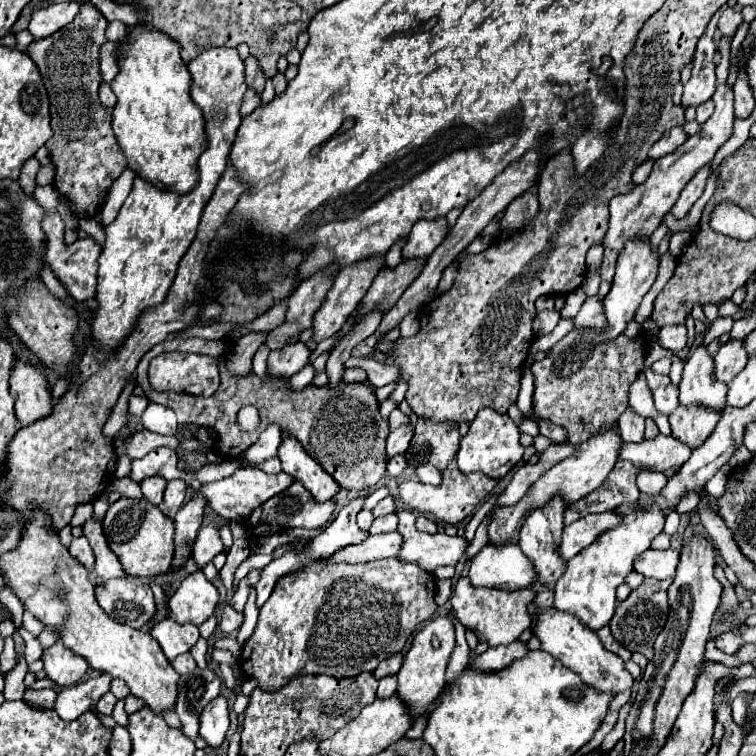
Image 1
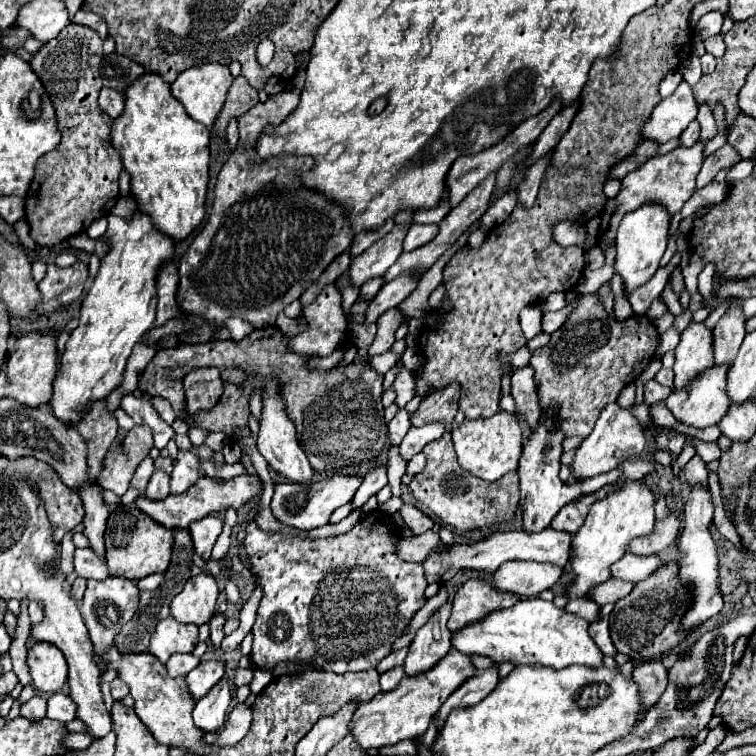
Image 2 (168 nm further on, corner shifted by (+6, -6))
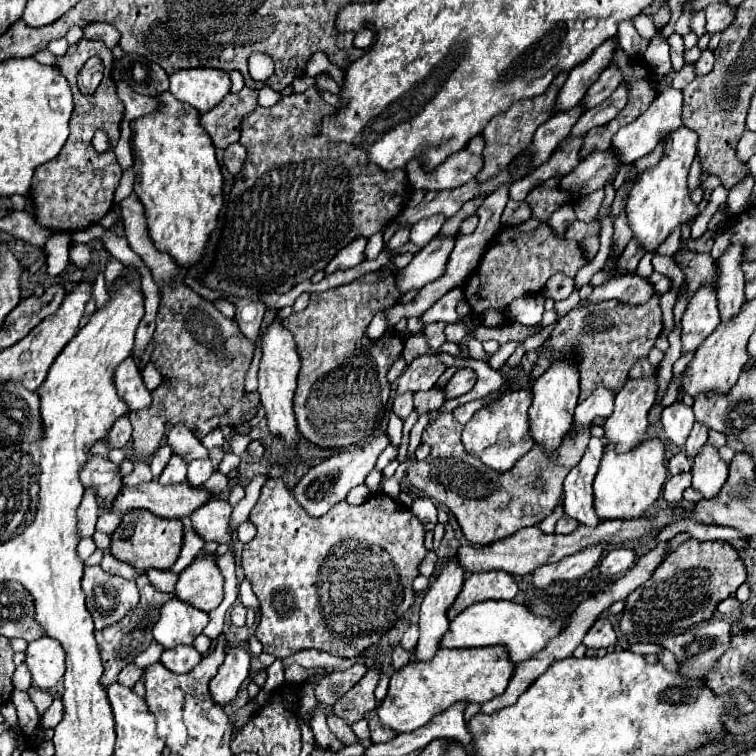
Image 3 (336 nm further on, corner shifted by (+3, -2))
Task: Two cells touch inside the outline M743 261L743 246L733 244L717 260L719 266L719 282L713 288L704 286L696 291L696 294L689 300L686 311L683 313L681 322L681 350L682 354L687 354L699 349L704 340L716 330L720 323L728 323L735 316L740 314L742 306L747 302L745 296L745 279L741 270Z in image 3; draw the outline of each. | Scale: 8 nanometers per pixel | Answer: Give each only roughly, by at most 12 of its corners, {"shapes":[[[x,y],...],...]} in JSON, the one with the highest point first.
{"shapes":[[[733,244],[717,260],[714,287],[721,323],[747,302],[741,270],[743,246]],[[715,289],[696,291],[680,324],[681,350],[699,349],[721,323]]]}

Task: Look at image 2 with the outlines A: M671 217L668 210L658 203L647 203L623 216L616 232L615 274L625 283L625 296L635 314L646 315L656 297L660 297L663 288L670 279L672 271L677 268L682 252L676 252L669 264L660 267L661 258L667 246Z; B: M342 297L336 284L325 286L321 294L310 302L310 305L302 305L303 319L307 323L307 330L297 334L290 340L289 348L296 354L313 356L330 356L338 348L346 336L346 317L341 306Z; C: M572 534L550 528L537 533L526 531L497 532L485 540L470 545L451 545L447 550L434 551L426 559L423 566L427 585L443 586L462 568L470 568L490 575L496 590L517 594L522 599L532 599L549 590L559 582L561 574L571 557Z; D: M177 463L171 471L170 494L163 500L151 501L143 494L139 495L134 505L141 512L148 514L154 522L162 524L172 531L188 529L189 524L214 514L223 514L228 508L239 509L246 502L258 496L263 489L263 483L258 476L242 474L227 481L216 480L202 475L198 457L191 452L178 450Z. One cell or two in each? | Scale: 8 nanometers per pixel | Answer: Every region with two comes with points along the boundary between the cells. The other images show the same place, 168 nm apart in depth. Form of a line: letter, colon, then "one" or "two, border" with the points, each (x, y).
A: two, border (659, 266), (645, 283), (626, 291)
B: one
C: two, border (564, 567), (541, 561), (512, 559), (505, 561), (490, 575)
D: two, border (202, 475), (183, 492), (170, 493)

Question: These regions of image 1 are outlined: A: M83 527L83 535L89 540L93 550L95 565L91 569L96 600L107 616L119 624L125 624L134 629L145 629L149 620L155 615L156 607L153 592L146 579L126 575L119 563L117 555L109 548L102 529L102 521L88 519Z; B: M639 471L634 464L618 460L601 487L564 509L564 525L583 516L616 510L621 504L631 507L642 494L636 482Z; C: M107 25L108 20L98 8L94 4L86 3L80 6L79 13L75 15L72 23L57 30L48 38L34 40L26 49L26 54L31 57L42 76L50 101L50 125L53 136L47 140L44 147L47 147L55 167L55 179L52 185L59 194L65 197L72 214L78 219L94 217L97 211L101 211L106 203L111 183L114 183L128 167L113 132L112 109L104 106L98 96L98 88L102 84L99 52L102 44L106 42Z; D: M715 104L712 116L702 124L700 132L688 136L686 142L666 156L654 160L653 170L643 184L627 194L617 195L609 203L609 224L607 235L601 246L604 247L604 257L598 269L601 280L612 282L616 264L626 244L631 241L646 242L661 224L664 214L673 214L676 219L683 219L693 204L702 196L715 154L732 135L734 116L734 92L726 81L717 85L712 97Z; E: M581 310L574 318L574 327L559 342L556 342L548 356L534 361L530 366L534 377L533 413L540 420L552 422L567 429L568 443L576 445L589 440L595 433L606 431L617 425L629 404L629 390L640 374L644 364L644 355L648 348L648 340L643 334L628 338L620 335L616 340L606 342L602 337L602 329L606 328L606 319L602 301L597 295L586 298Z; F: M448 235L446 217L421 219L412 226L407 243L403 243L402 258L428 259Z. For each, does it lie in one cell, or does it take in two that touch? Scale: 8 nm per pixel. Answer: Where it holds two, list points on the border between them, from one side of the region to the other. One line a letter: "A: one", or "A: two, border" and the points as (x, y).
A: two, border (126, 576), (109, 579), (96, 586)
B: one
C: one
D: two, border (709, 163), (706, 163), (680, 190), (677, 199), (670, 207), (670, 212)
E: two, border (574, 327), (588, 328), (601, 329)
F: one

